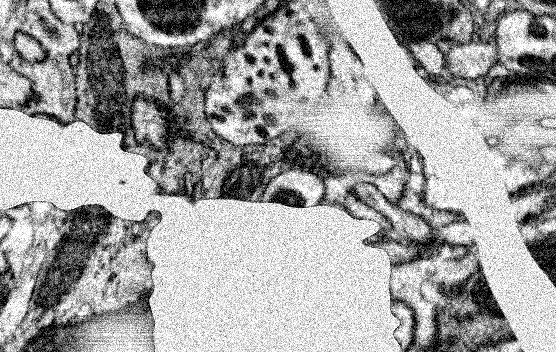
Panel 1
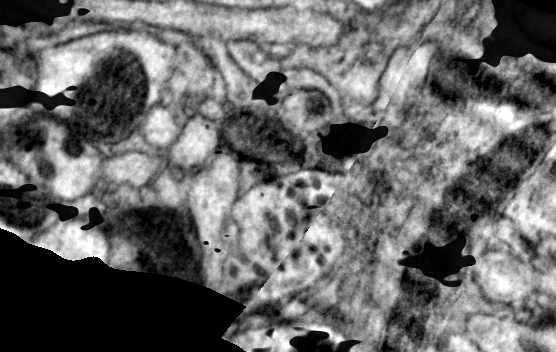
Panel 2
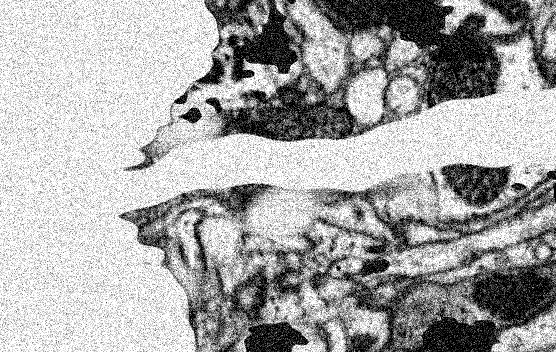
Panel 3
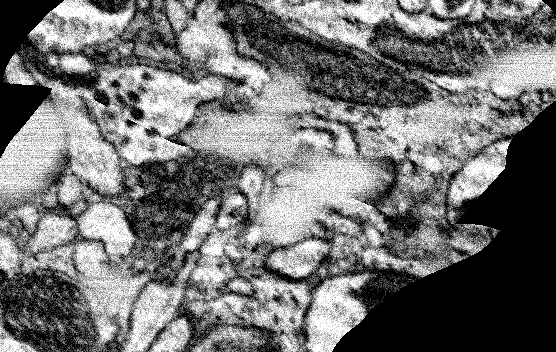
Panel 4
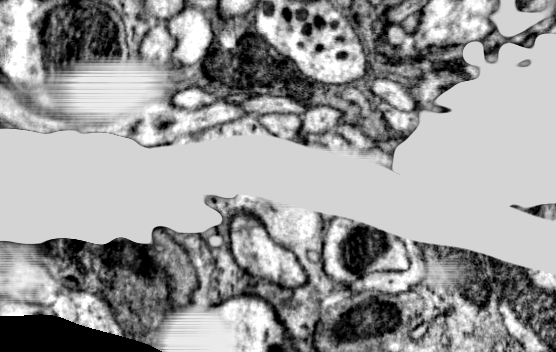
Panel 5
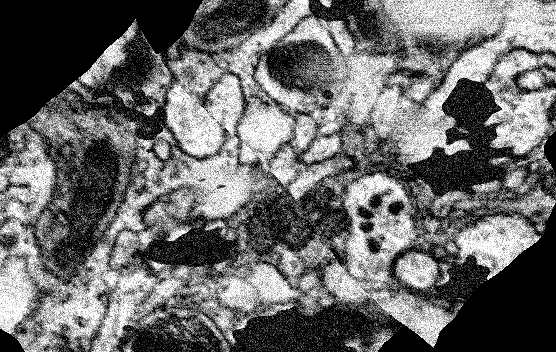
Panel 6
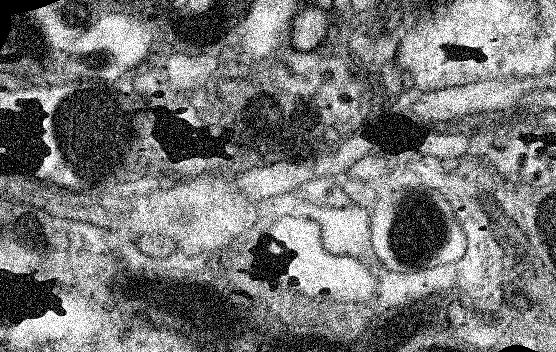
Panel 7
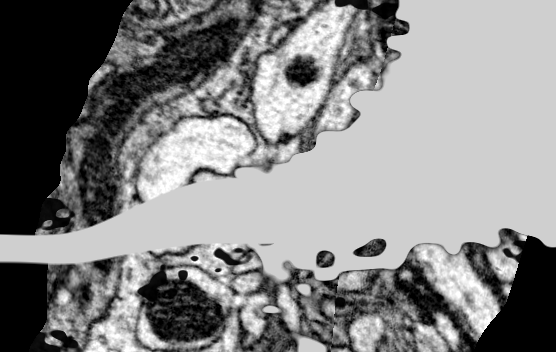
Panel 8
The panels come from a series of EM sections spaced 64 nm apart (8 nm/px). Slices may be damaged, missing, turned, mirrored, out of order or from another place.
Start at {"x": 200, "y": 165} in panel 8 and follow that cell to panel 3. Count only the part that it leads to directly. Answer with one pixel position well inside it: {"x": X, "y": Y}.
{"x": 251, "y": 296}

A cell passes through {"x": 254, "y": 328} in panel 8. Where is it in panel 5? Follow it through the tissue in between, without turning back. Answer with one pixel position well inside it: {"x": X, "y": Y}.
{"x": 319, "y": 119}

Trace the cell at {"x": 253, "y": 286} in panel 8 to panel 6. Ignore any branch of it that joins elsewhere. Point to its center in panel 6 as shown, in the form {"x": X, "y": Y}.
{"x": 305, "y": 132}

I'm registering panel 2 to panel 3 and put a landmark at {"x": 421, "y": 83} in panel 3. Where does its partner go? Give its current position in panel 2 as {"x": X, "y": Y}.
{"x": 142, "y": 127}

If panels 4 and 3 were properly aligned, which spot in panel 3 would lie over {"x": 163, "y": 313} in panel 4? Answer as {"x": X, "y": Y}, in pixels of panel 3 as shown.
{"x": 407, "y": 240}

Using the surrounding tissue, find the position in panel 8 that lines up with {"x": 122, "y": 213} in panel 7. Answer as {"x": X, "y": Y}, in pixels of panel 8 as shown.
{"x": 329, "y": 21}

